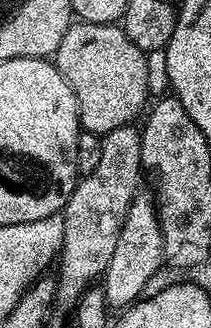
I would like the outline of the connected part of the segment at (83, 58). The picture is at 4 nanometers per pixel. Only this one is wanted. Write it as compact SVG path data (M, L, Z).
M72 23L71 29L65 34L65 38L61 38L61 46L55 52L53 63L58 68L59 73L67 79L69 86L73 90L73 94L77 98L79 123L82 131L95 132L97 135L104 137L108 132L117 130L121 126L135 124L144 115L145 109L149 104L149 93L147 91L147 53L139 49L124 34L122 27L118 23Z

